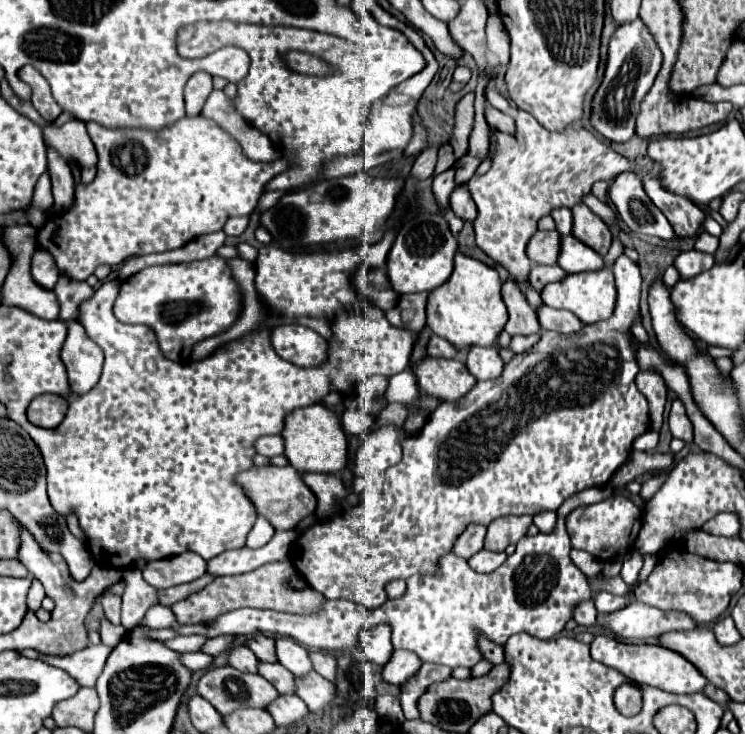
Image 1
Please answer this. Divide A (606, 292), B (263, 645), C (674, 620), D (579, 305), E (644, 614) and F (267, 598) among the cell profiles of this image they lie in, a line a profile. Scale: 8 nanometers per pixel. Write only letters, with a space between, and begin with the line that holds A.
A D
B
C E
F

